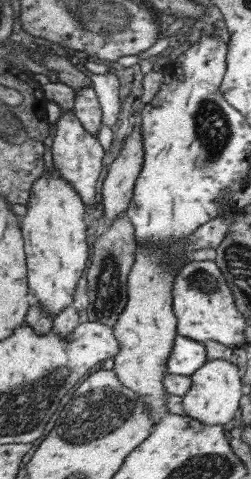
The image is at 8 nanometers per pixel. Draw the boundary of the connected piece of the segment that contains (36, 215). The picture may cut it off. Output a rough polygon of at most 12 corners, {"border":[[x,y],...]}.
{"border":[[46,170],[20,224],[29,295],[54,319],[90,255],[86,205]]}

